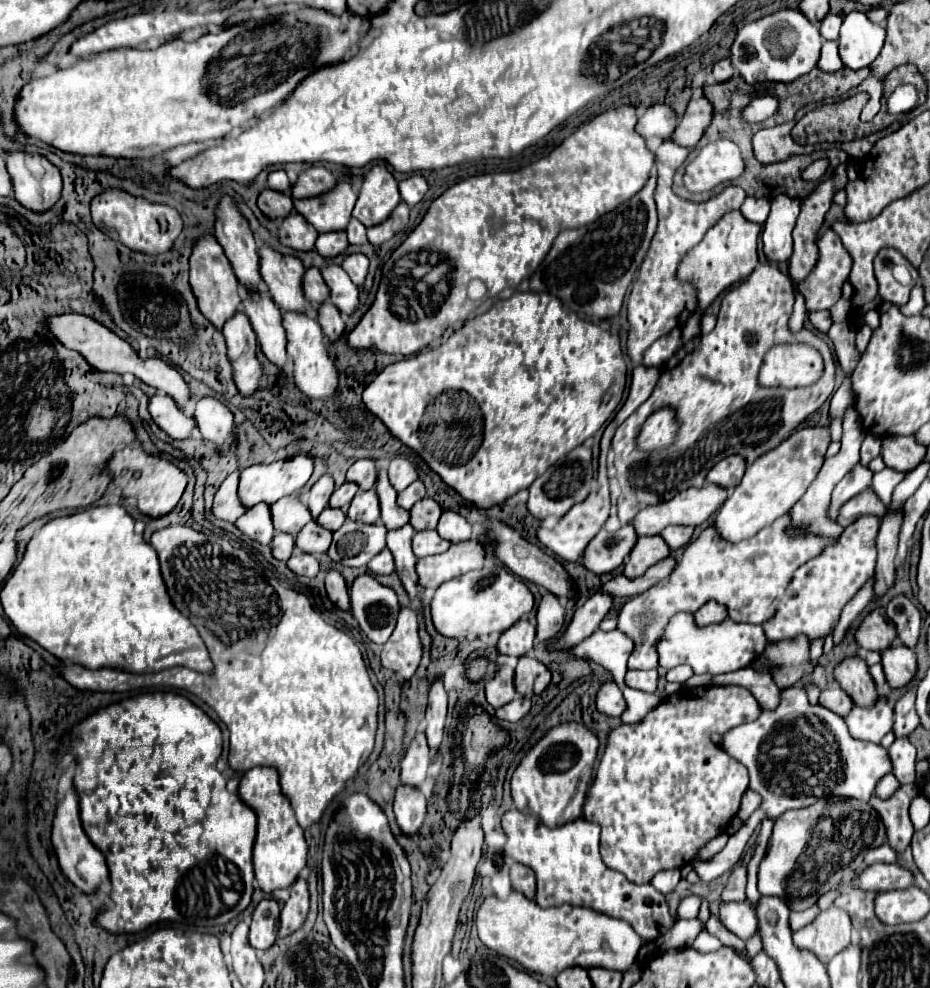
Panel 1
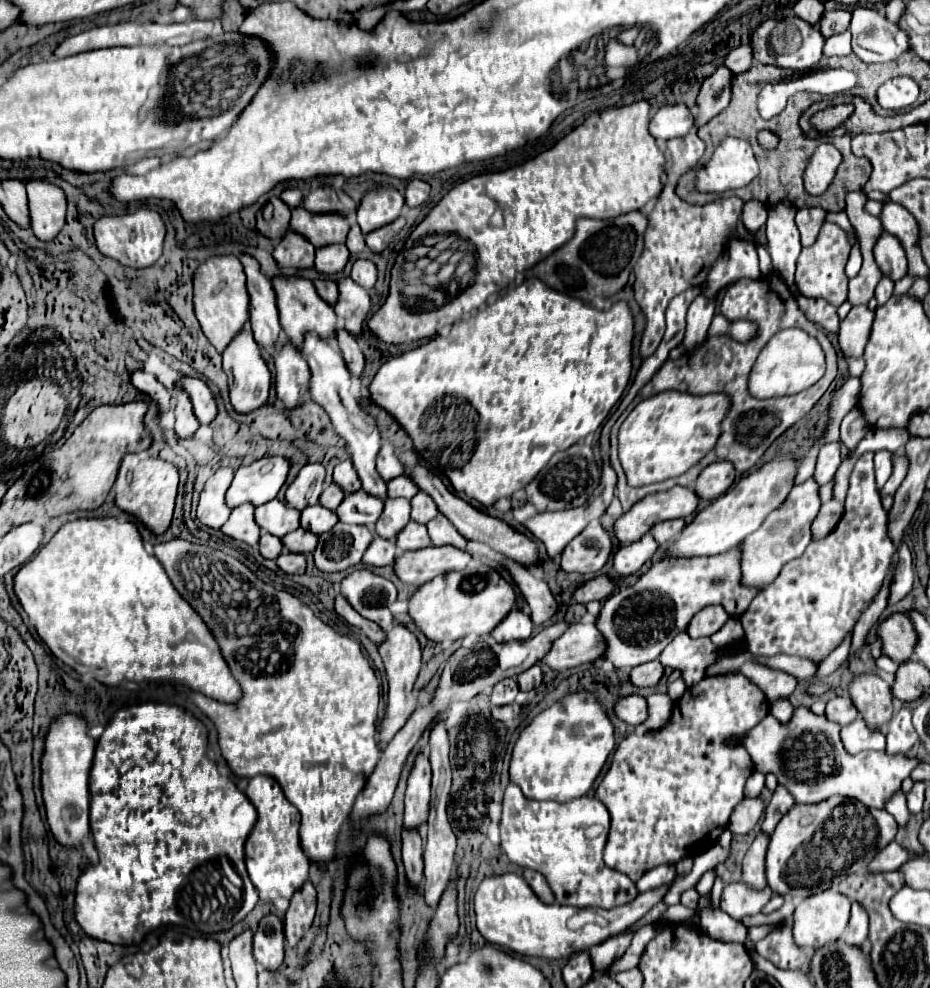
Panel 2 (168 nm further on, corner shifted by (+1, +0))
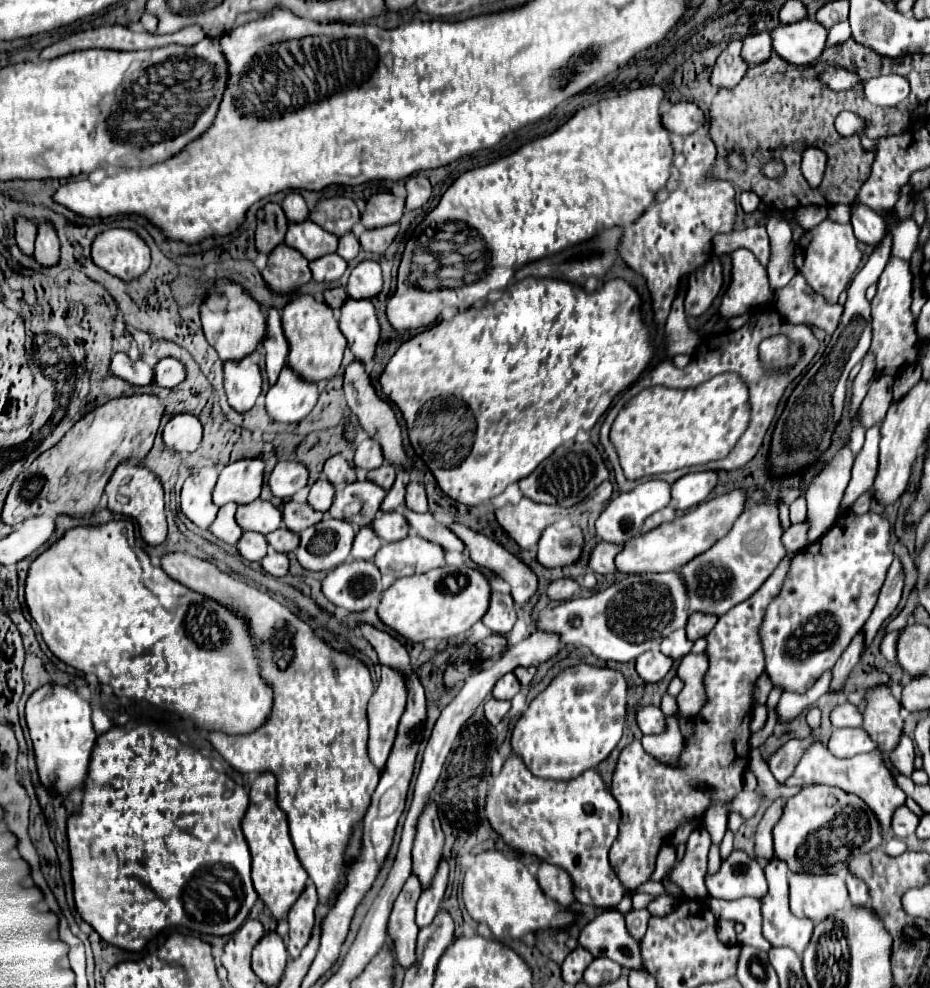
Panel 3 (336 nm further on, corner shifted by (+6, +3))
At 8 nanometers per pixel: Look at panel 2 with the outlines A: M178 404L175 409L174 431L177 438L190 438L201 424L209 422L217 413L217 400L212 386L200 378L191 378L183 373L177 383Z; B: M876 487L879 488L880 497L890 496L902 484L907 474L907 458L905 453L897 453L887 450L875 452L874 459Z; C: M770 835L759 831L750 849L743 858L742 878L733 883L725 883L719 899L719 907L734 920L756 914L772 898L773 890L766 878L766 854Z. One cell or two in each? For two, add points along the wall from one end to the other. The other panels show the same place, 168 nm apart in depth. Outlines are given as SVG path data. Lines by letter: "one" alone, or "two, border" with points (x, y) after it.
A: two, border (178, 388), (189, 398), (193, 413), (200, 424)
B: two, border (895, 455), (892, 459), (892, 468), (888, 479), (879, 489)
C: two, border (739, 880), (758, 888), (767, 887)

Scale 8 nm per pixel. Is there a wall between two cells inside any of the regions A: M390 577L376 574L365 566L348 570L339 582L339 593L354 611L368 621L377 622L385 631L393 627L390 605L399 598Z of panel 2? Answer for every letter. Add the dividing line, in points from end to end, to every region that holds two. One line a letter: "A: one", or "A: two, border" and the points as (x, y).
A: one

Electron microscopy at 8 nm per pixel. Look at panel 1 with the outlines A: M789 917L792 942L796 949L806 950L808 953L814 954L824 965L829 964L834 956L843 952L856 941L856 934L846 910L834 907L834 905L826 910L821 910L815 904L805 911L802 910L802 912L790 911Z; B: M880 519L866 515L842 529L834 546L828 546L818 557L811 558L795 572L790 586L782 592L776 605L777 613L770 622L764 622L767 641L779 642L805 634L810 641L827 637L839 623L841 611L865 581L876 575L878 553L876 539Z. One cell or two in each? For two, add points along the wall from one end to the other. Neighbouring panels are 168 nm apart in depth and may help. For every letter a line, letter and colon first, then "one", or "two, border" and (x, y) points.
A: two, border (822, 911), (809, 923), (792, 934)
B: one

